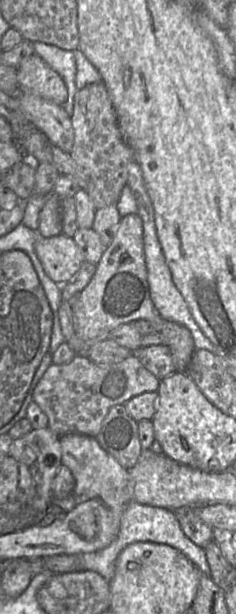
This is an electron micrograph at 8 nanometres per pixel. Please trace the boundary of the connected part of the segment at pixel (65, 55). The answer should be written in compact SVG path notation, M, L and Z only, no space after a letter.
M33 42L34 54L38 55L64 80L67 87L67 99L63 104L65 111L71 116L73 112L74 96L79 90L76 87L76 61L73 51L59 48L43 42Z

